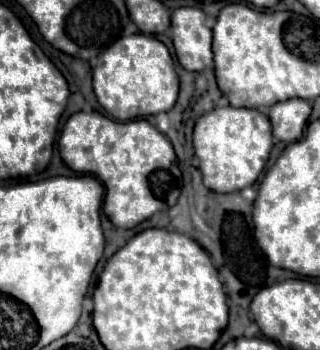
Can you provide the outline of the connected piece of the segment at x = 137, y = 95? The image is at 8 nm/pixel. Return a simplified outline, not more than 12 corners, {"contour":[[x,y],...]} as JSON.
{"contour":[[155,36],[111,44],[93,90],[115,120],[175,106],[179,78]]}

